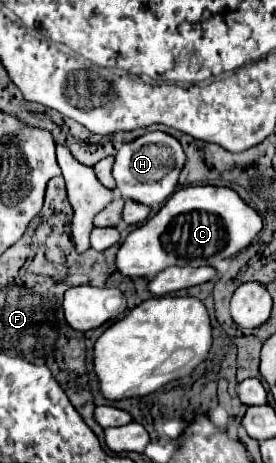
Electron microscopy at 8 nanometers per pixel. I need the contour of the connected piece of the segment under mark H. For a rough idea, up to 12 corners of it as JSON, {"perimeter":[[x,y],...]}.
{"perimeter":[[146,132],[116,152],[124,200],[164,204],[186,164],[182,144]]}

